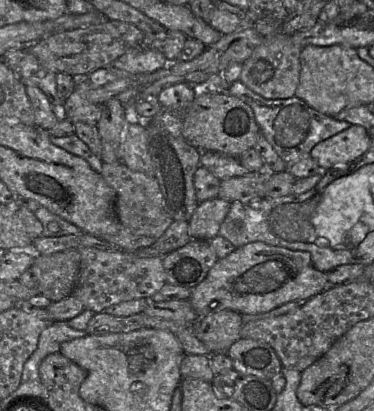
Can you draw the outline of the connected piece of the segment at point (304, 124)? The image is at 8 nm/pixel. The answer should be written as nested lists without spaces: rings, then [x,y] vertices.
[[[241,80],[231,83],[228,93],[238,97],[253,109],[260,134],[287,164],[287,169],[300,160],[310,157],[315,145],[351,126],[347,121],[340,121],[317,111],[296,95],[286,99],[266,99],[249,89]]]

